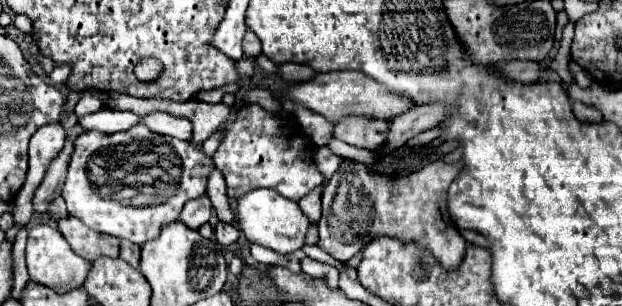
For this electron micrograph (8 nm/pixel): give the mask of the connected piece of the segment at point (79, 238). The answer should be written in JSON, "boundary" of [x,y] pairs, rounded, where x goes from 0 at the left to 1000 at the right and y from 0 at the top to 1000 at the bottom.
{"boundary":[[[105,709],[95,722],[95,755],[111,788],[114,814],[140,853],[156,840],[191,840],[191,781],[169,761],[156,761],[137,742],[124,709]]]}

